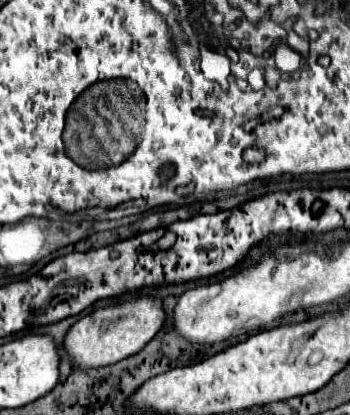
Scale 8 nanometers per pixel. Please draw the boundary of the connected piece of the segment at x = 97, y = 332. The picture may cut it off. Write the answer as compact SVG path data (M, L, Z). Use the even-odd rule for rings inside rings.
M137 298L123 304L113 304L75 322L65 336L65 350L75 368L89 370L117 364L123 358L137 354L163 326L165 312L161 304L155 304L153 298Z

